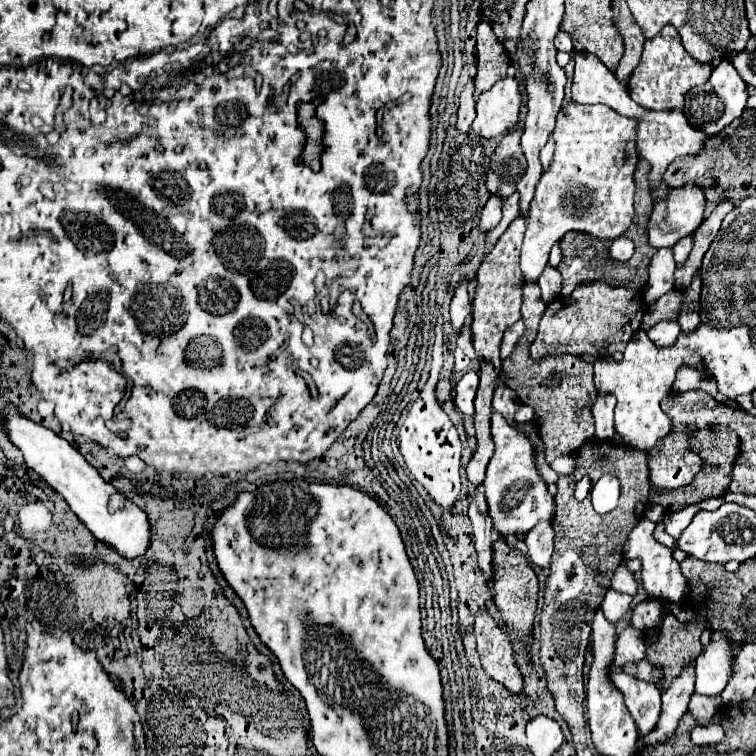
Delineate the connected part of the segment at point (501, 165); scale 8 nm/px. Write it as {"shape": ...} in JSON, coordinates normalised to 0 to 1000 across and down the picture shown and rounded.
{"shape":[[[677,172],[675,177],[669,177],[648,209],[648,228],[643,235],[643,249],[651,259],[669,262],[661,246],[669,241],[677,246],[685,243],[690,230],[696,228],[696,209],[688,196],[688,177],[690,172]]]}

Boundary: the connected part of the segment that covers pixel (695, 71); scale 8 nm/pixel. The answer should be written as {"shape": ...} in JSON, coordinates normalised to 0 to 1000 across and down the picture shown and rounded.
{"shape":[[[878,34],[873,45],[852,56],[852,69],[844,90],[836,95],[831,108],[831,122],[841,138],[857,146],[902,146],[905,124],[921,111],[931,111],[934,101],[939,101],[942,87],[918,82],[899,58],[897,42],[892,34]]]}

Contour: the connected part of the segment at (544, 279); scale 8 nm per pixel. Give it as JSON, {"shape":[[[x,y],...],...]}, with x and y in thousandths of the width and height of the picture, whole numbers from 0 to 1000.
{"shape":[[[724,349],[710,372],[716,381],[717,396],[722,401],[730,399],[741,390],[742,372],[743,366],[738,357]]]}

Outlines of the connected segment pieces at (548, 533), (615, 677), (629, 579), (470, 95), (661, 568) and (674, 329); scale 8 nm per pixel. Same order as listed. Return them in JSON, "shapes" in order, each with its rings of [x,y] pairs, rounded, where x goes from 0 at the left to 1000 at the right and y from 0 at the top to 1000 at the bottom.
{"shapes":[[[[712,690],[701,706],[693,709],[693,717],[698,722],[698,738],[714,749],[717,754],[728,751],[728,738],[730,738],[730,714],[733,714],[733,701],[728,690]]],[[[812,886],[807,892],[807,899],[825,918],[828,934],[831,934],[833,944],[839,947],[839,952],[844,955],[847,974],[857,971],[870,955],[873,913],[865,905],[841,899],[833,892],[825,892],[820,886]]],[[[823,743],[823,749],[817,749],[817,754],[815,754],[812,765],[810,765],[810,775],[807,775],[807,778],[815,780],[815,783],[828,783],[828,786],[833,786],[833,788],[841,786],[844,772],[841,772],[841,767],[839,767],[839,759],[828,751],[825,743]]],[[[619,108],[608,124],[608,140],[606,140],[606,151],[603,151],[603,169],[606,175],[619,175],[624,167],[624,159],[630,153],[627,146],[627,114],[624,108]]],[[[847,685],[841,701],[833,704],[833,712],[825,722],[825,738],[844,738],[849,743],[849,778],[854,780],[857,791],[881,791],[886,796],[899,796],[907,791],[907,765],[902,762],[899,746],[892,741],[889,728],[865,712],[865,698],[865,690]]],[[[870,426],[854,442],[865,450],[865,455],[870,455],[870,458],[886,458],[897,447],[899,431],[894,426]]]]}

